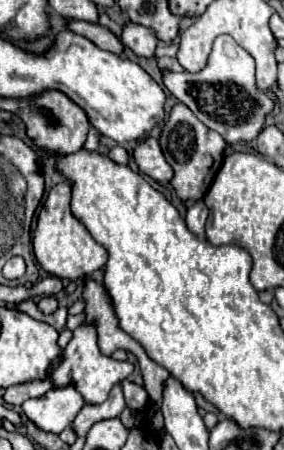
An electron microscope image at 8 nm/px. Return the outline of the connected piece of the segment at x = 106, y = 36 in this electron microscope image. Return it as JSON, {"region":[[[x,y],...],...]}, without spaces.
{"region":[[[68,21],[68,29],[88,37],[100,49],[106,49],[106,51],[112,51],[112,53],[118,53],[118,55],[122,53],[120,39],[110,29],[106,29],[102,25],[92,25],[92,23],[86,23],[86,21]]]}

